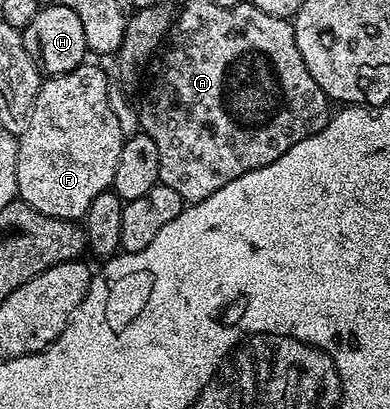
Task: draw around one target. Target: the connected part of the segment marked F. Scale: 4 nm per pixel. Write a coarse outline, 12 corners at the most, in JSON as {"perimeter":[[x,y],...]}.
{"perimeter":[[108,73],[40,83],[18,199],[82,221],[125,139]]}

